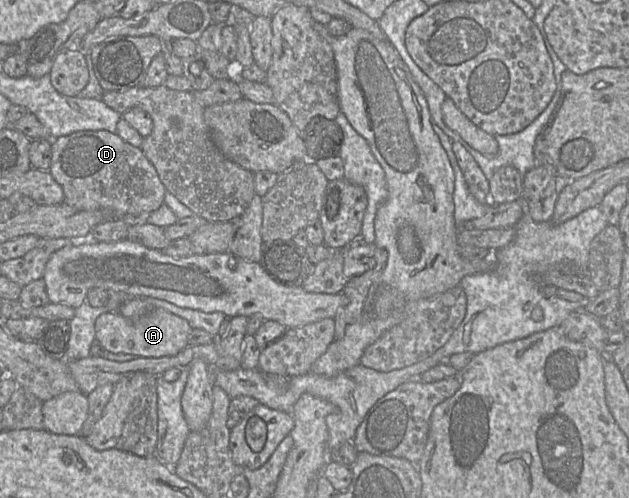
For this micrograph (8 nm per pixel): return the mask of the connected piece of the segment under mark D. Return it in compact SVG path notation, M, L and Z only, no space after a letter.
M107 130L78 131L52 139L49 172L64 192L64 204L80 211L113 211L118 219L143 221L164 203L167 191L142 150Z

